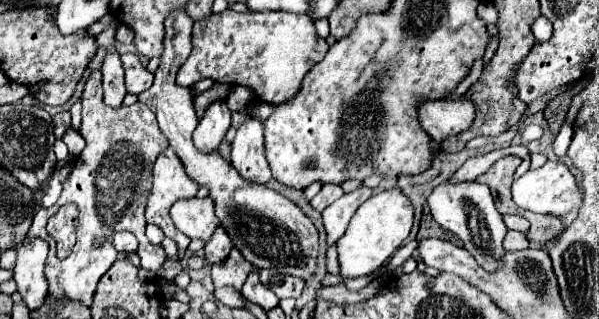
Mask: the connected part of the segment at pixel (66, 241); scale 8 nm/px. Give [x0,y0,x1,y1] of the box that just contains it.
[46,203,78,260]

